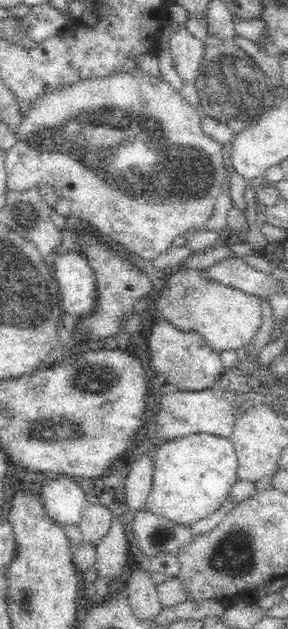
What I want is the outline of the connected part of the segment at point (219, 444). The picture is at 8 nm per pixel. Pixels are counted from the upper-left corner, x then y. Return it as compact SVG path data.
M207 433L187 435L160 445L155 453L153 489L143 509L155 516L189 527L225 503L239 479L237 452L230 438Z

